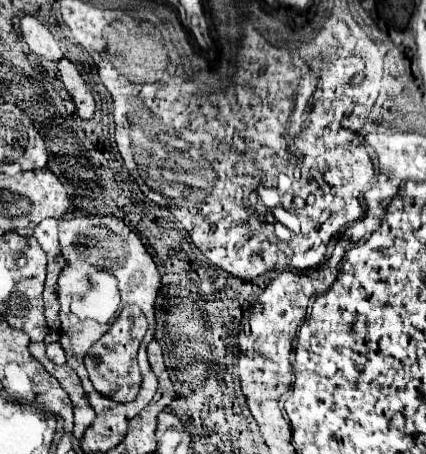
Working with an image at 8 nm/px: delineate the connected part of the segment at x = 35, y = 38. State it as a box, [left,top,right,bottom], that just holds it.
[21,16,63,62]

